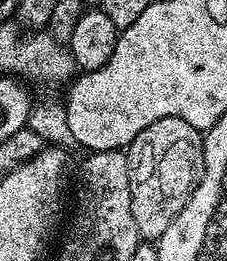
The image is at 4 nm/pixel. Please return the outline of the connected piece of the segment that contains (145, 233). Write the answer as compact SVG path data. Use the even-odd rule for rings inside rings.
M161 117L161 121L145 125L125 148L133 221L137 221L140 240L159 240L191 198L191 192L203 175L204 138L204 132L189 125L189 121L181 121L181 117Z

